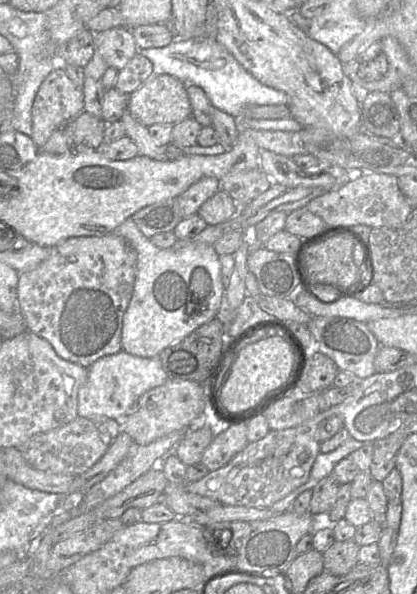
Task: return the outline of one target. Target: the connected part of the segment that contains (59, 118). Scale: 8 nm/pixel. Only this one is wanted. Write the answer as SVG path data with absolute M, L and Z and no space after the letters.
M63 67L54 69L39 87L33 101L32 135L41 149L58 129L74 120L84 109L82 89L66 75Z

